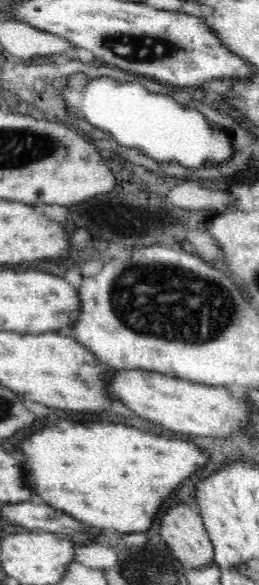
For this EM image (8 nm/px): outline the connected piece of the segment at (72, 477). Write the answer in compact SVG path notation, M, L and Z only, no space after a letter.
M56 421L40 431L30 433L16 447L26 461L24 470L28 471L27 483L36 490L33 501L51 505L77 519L80 523L104 527L106 531L118 533L138 533L146 531L156 519L160 505L164 505L178 489L178 485L198 473L208 456L196 445L168 439L162 435L142 433L128 425L114 423L78 423L78 421Z

